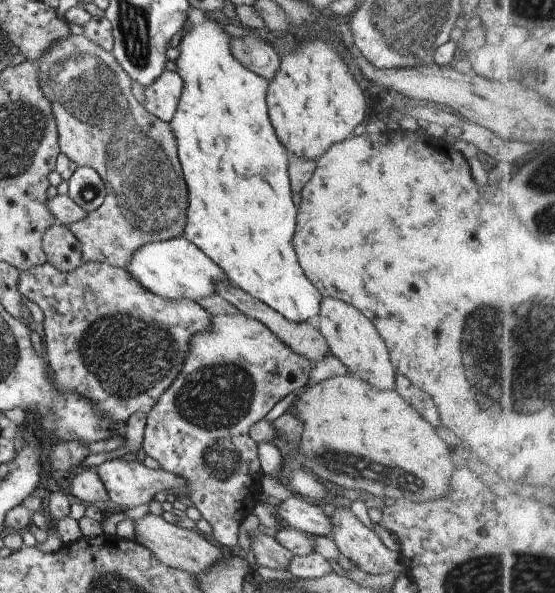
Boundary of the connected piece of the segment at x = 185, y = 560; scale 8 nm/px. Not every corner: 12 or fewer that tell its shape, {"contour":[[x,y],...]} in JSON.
{"contour":[[147,513],[134,539],[193,576],[221,559],[202,535]]}

